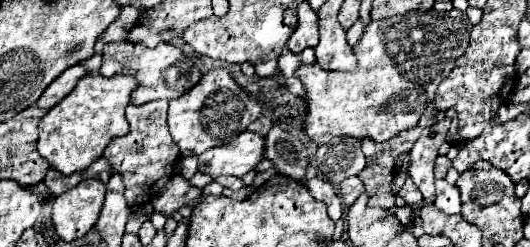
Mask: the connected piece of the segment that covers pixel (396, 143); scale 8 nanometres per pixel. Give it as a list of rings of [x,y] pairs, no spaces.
[[[428,106],[426,110],[430,112],[430,118],[432,118],[432,120],[426,118],[426,116],[422,116],[416,128],[408,128],[408,130],[400,132],[398,136],[390,138],[388,142],[376,144],[376,142],[370,140],[370,138],[364,138],[364,140],[362,140],[362,150],[364,150],[364,154],[366,154],[366,168],[358,174],[358,178],[364,182],[364,186],[366,186],[366,194],[370,196],[368,202],[370,202],[372,206],[382,206],[382,208],[388,208],[388,210],[394,208],[394,198],[396,198],[396,196],[392,194],[392,180],[394,180],[392,170],[396,168],[396,158],[412,148],[414,140],[418,138],[418,132],[420,132],[422,128],[428,128],[432,122],[436,122],[436,114],[438,114],[438,110],[436,110],[434,106]]]

